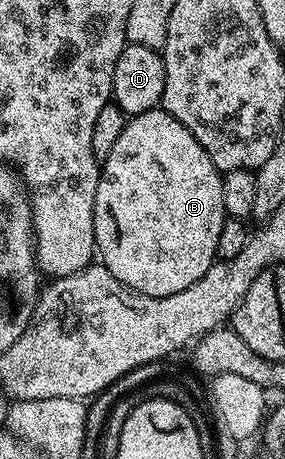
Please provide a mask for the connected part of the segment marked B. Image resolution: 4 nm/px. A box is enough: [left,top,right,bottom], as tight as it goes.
[94,107,228,298]

